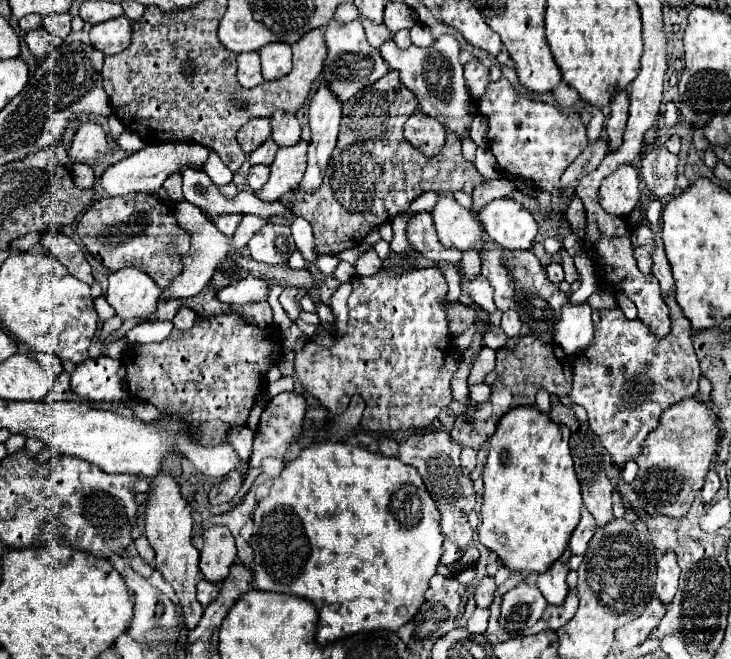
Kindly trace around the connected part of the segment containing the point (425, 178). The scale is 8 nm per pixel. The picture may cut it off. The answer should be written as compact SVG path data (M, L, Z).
M394 70L344 102L338 144L320 190L292 190L280 198L294 216L310 222L316 254L338 254L360 246L370 230L406 214L412 200L428 190L436 194L456 190L470 194L476 184L486 182L474 162L462 156L460 140L454 134L446 136L446 146L436 156L424 156L404 138L404 120L418 108L418 98L400 82L400 72Z

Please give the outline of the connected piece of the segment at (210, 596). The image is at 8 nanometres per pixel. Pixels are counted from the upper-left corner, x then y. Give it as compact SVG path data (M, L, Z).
M204 578L198 580L196 588L198 588L198 602L202 606L208 606L218 596L218 584L212 584L212 582L204 580Z

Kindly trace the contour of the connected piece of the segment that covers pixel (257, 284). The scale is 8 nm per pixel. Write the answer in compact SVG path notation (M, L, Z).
M244 278L217 291L217 298L230 305L244 305L266 300L270 292L268 282L260 278Z

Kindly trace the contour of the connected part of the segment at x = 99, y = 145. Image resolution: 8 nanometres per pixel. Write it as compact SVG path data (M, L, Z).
M84 122L70 144L68 156L72 162L92 162L106 152L106 132L96 122Z

